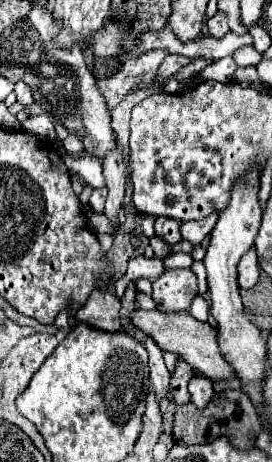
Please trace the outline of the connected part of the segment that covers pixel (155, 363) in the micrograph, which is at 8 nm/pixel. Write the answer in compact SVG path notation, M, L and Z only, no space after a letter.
M148 338L146 340L146 350L150 354L150 382L152 382L152 388L156 392L156 398L158 402L162 400L168 400L168 384L170 384L170 372L162 360L162 350Z

